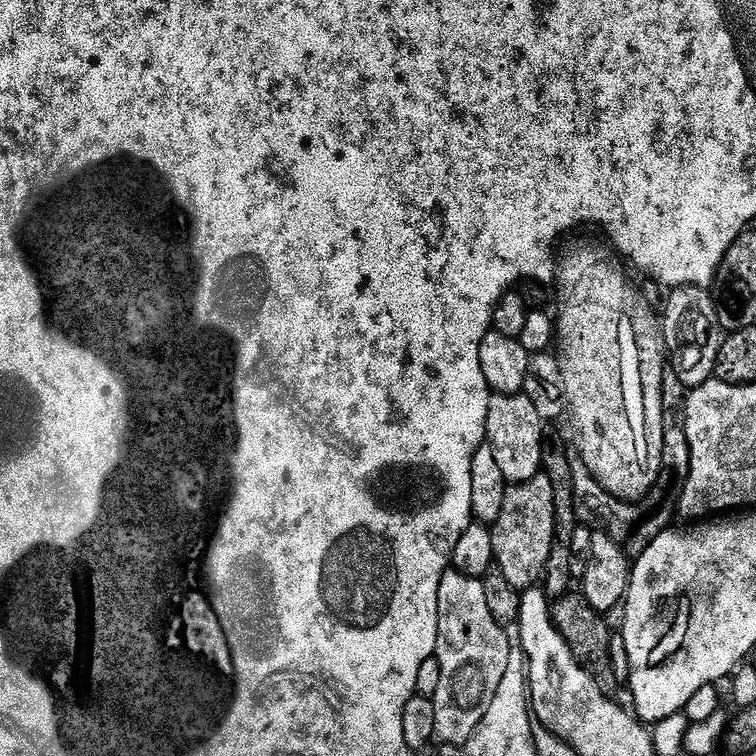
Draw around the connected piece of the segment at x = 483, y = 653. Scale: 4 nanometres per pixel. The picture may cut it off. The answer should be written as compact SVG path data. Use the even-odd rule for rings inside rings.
M459 570L444 573L438 586L438 642L436 643L435 660L440 664L438 690L430 697L434 706L435 739L444 744L467 745L480 720L484 717L486 701L496 691L498 682L504 680L506 666L514 654L514 644L508 641L505 625L499 624L490 614L490 606L486 602L486 590L483 579L467 576Z

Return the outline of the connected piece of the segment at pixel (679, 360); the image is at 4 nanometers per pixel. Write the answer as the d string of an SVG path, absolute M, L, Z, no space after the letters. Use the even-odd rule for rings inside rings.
M683 284L669 291L669 298L660 319L664 334L665 349L670 353L670 364L674 366L681 382L686 388L693 389L704 384L715 375L717 356L723 344L724 332L720 330L716 306L703 285Z

